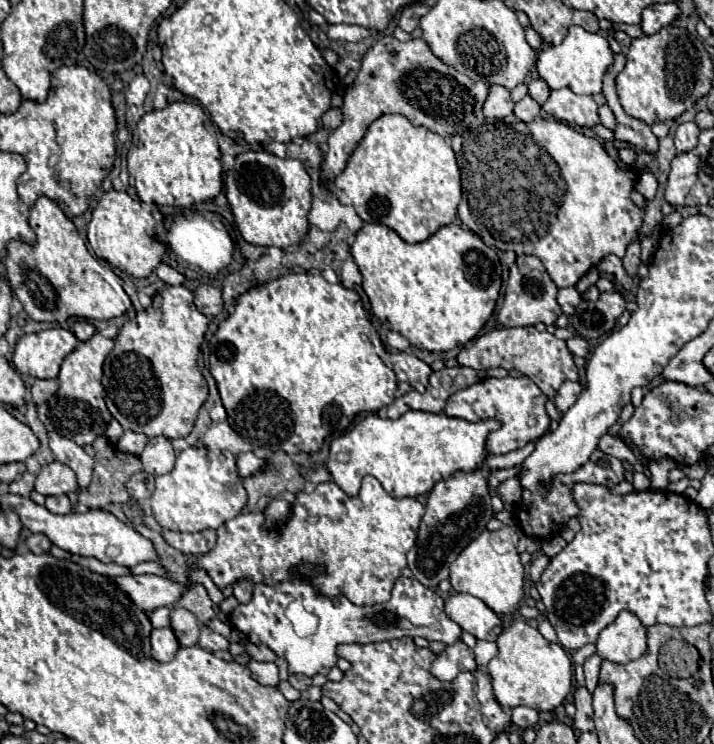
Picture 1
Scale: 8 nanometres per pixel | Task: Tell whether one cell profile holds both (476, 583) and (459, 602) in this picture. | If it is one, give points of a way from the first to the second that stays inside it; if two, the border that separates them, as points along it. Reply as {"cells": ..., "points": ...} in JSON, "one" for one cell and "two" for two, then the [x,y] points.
{"cells":"two","points":[[452,592],[474,595],[474,597],[484,601],[492,611],[503,616]]}

